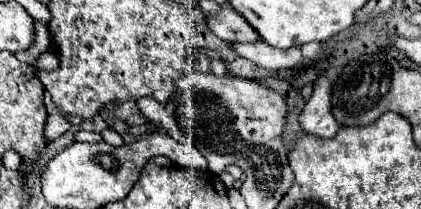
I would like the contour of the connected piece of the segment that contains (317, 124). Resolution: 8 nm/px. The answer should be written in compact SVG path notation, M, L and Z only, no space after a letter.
M326 74L318 78L314 84L314 94L306 102L302 114L298 116L300 126L306 134L312 134L316 138L334 138L338 132L338 122L334 122L334 116L330 114L330 86Z

